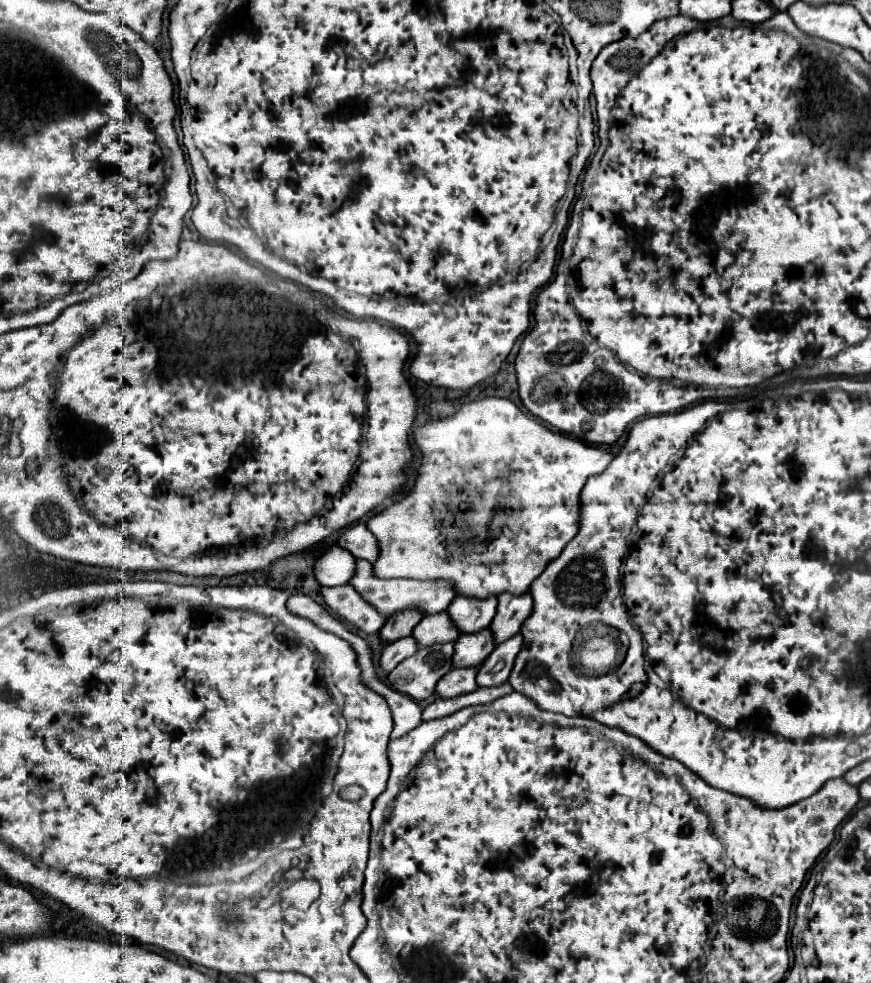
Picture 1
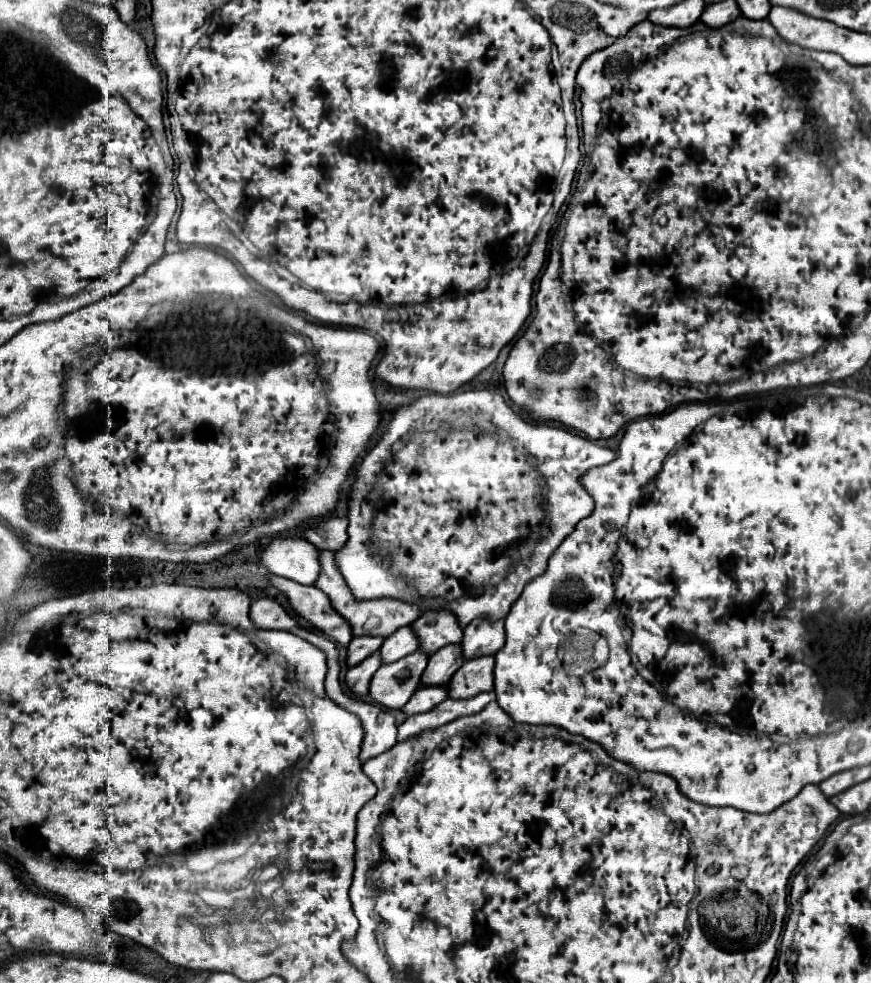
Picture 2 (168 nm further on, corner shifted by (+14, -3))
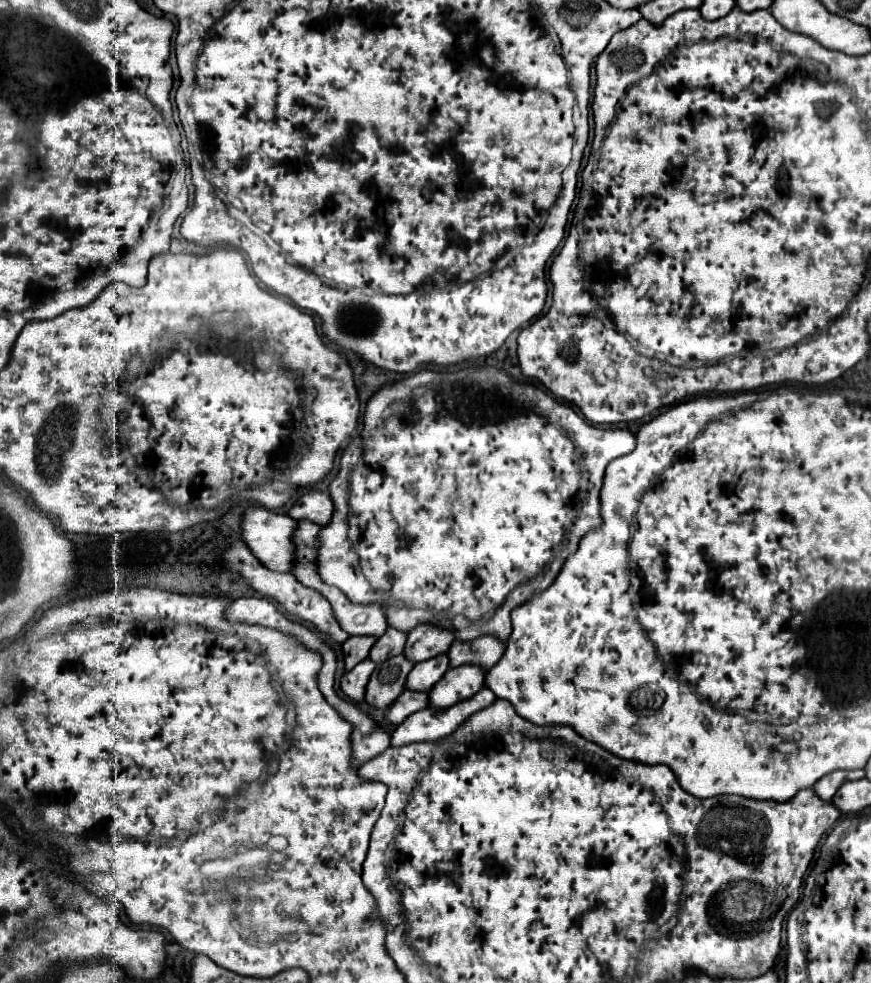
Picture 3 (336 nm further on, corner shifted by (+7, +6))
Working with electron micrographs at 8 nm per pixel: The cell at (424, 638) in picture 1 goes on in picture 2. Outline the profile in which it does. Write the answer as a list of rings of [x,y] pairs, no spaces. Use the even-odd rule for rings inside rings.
[[[404,626],[384,640],[380,654],[382,654],[382,660],[388,664],[388,662],[396,662],[402,656],[408,656],[410,652],[416,652],[416,650],[418,650],[418,638],[414,638],[414,630],[410,630],[410,626]]]

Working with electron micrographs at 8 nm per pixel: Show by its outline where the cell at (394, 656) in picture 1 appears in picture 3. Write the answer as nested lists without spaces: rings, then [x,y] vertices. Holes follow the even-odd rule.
[[[365,659],[351,671],[347,671],[341,679],[341,691],[355,703],[361,703],[365,699],[365,687],[369,683],[369,677],[375,669],[375,663]]]

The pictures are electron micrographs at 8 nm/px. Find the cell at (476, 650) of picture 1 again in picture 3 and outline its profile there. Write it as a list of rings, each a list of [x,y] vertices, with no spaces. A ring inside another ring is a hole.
[[[437,655],[429,661],[415,663],[409,677],[407,677],[407,689],[411,691],[431,691],[431,687],[445,675],[449,669],[447,655]]]

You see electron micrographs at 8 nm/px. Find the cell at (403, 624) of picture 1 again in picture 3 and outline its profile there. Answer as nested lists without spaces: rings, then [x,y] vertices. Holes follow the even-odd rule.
[[[349,637],[343,643],[343,661],[345,661],[345,671],[353,669],[359,661],[367,659],[369,649],[373,647],[377,639],[375,637]]]

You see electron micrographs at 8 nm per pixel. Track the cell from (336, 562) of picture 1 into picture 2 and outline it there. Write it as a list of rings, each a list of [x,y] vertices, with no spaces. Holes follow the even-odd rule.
[[[276,538],[260,554],[264,566],[298,584],[314,584],[320,574],[320,552],[314,544],[302,538]]]

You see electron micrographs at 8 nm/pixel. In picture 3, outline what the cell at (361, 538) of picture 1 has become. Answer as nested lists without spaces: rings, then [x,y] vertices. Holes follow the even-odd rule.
[[[305,491],[299,499],[299,503],[295,503],[291,509],[289,509],[289,515],[293,519],[309,519],[317,525],[325,525],[329,523],[331,515],[333,515],[333,501],[327,493],[323,491]]]

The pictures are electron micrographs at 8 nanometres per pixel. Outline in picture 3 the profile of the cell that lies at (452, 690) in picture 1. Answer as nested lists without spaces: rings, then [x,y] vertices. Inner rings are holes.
[[[405,689],[405,691],[395,699],[395,703],[387,709],[385,719],[387,719],[391,725],[401,725],[411,713],[417,713],[417,711],[425,709],[427,703],[429,703],[427,693],[417,693],[417,691]]]

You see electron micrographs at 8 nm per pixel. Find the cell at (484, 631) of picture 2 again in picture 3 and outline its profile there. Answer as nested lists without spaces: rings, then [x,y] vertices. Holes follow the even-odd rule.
[[[491,635],[479,637],[471,643],[455,641],[447,653],[449,667],[479,665],[489,671],[501,659],[503,649],[505,649],[505,645],[501,645],[501,641],[495,641],[495,637],[491,637]]]

